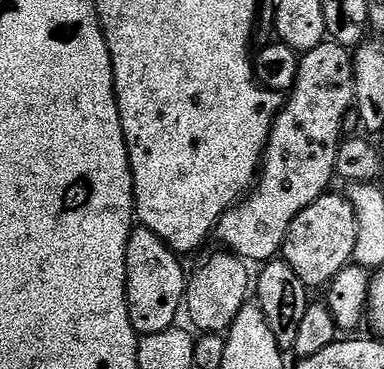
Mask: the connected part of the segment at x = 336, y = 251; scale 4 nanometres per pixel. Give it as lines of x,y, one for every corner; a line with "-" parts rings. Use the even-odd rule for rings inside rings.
331,190
293,218
293,226
289,226
289,234
285,234
281,259
290,266
293,274
297,274
297,278
301,278
308,290
322,289
330,285
342,268
354,261
356,246
357,218
351,201
346,195
338,196
335,190

